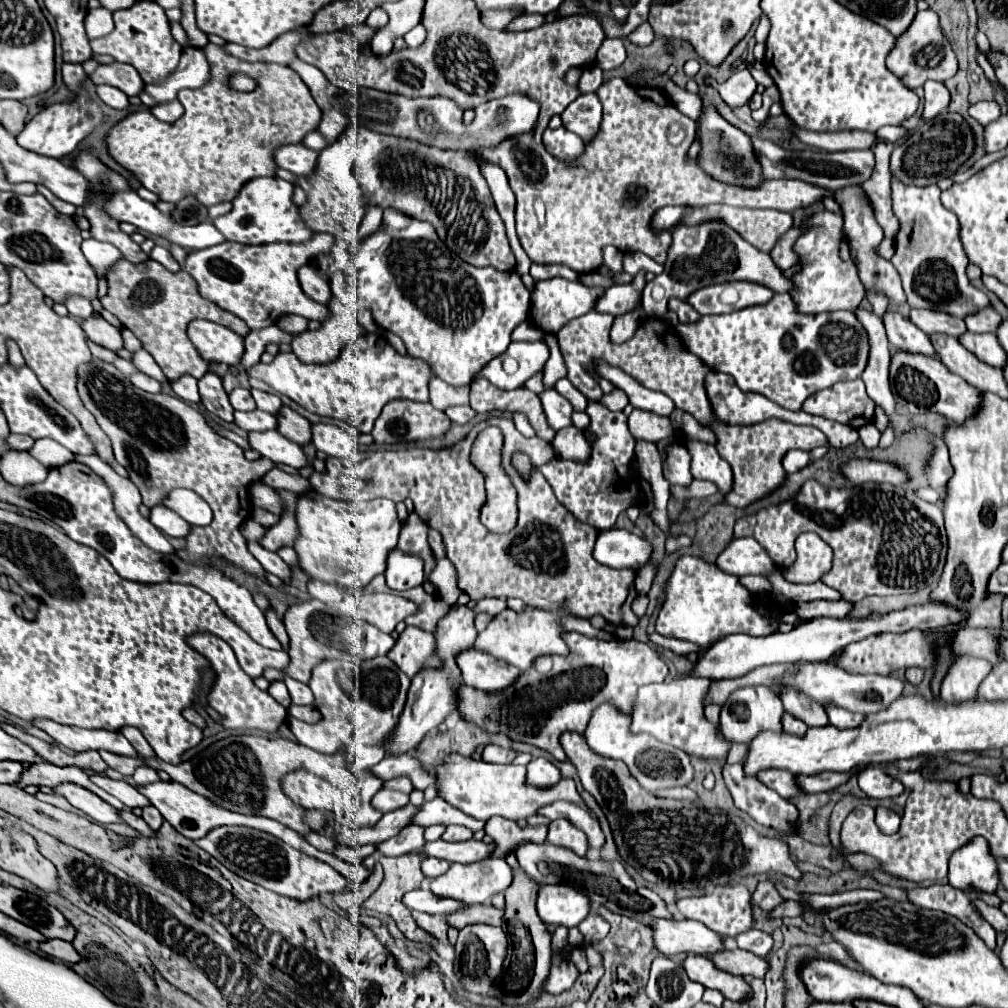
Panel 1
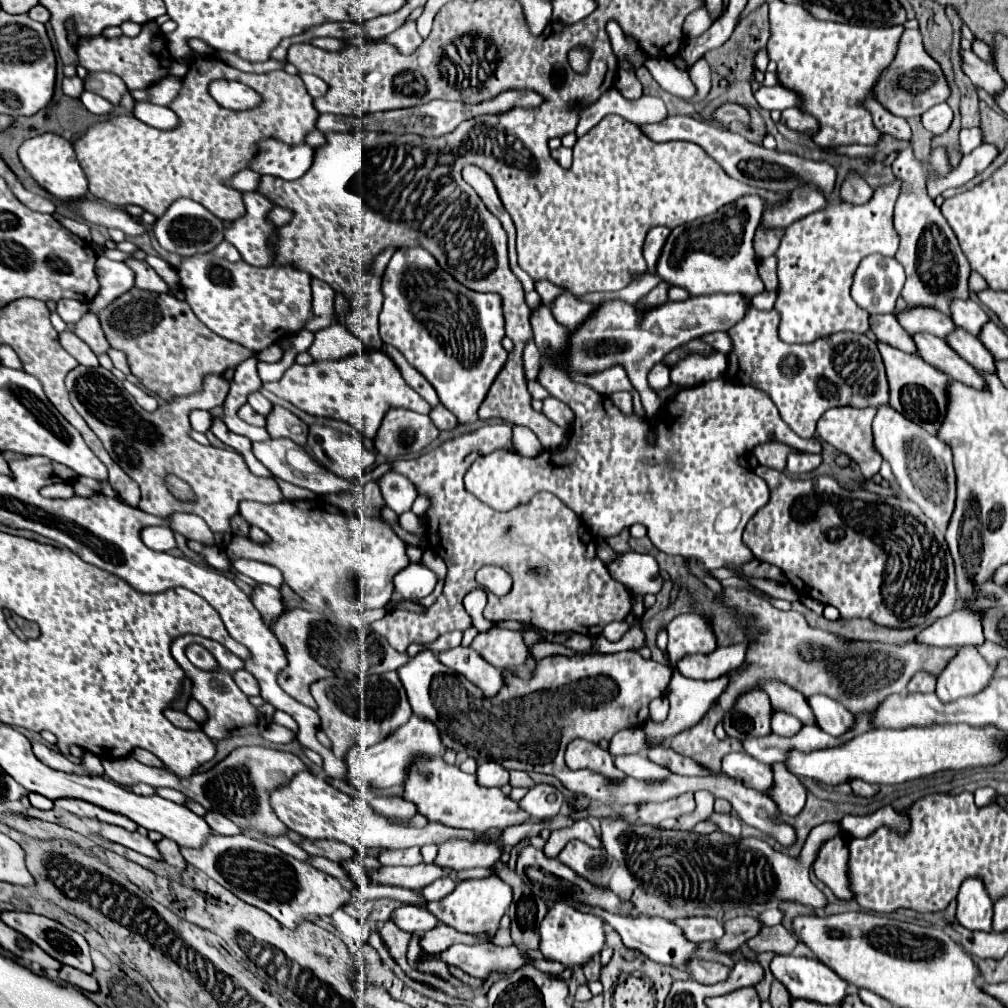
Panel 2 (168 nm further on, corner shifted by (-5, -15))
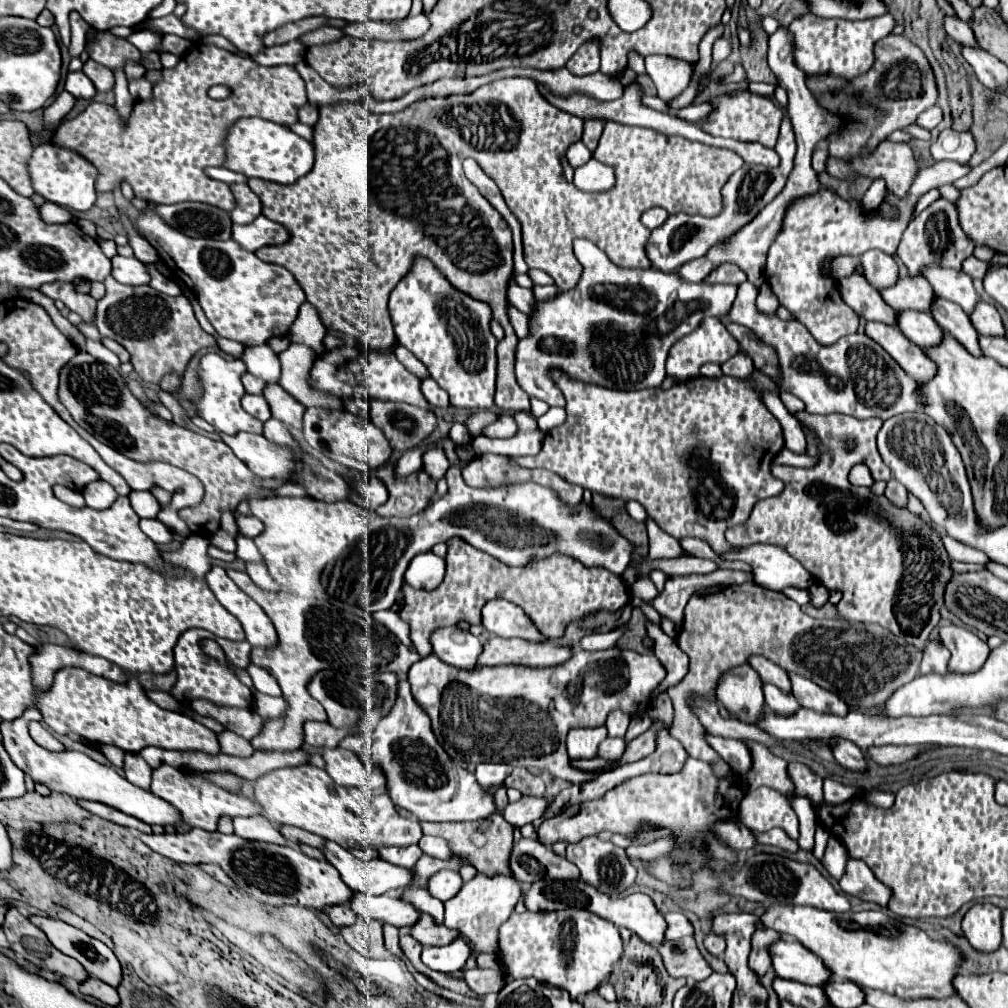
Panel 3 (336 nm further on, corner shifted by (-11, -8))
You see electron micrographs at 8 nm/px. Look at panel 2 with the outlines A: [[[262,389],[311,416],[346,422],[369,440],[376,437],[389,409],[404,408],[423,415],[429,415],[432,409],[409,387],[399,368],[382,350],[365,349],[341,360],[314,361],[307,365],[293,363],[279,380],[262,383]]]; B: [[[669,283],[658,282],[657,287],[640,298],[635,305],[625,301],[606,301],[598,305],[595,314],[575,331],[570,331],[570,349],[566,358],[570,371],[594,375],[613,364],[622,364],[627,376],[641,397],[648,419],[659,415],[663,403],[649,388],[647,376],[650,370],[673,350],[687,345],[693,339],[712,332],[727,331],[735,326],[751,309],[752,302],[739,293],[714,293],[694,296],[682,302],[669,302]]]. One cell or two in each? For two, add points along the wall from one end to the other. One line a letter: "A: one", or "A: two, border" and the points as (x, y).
A: one
B: two, border (667, 301), (657, 304), (640, 314), (635, 310), (634, 305)

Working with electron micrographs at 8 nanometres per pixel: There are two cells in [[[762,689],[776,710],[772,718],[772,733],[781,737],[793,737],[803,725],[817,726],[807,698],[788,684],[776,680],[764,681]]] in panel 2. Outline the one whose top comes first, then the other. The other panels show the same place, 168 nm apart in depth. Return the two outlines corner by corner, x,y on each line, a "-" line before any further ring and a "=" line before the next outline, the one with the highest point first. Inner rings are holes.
776,680
764,681
762,689
769,696
774,710
786,712
786,714
798,718
802,725
817,726
813,710
801,692
=
775,711
772,718
772,733
781,737
793,737
803,728
798,718
786,714
786,712

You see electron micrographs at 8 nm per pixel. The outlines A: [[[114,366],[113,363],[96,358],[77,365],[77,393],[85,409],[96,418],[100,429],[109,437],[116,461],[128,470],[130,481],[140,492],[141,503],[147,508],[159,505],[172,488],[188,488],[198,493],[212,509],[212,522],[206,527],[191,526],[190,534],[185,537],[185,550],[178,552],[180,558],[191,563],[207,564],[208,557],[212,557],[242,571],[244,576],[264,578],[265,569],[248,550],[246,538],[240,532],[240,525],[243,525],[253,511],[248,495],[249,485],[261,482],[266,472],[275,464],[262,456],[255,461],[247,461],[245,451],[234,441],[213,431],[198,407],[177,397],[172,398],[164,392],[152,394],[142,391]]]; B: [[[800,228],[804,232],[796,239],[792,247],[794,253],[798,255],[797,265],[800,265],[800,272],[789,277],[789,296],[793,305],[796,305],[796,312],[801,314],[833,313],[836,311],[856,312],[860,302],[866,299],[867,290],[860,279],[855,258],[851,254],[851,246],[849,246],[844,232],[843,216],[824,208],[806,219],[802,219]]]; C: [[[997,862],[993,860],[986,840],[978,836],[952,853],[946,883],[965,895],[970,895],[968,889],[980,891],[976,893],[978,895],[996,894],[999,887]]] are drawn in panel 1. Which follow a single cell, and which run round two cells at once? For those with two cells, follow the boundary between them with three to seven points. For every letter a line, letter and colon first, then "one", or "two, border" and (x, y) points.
A: one
B: one
C: one

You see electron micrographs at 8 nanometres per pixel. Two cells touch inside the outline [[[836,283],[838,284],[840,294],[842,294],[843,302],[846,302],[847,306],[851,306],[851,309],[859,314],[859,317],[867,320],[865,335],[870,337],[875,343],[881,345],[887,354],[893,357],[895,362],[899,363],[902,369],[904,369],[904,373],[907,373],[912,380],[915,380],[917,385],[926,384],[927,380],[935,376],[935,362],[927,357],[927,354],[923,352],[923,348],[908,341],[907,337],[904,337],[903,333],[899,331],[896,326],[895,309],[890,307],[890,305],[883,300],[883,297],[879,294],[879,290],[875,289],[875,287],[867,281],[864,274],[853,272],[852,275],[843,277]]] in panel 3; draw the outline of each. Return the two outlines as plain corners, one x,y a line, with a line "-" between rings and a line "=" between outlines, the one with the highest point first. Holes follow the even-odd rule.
853,272
852,275
843,277
837,282
843,302
859,317
867,321
880,321
887,325
896,324
896,311
886,301
883,300
879,290
875,289
864,274
=
867,321
865,335
881,345
904,369
904,373
915,380
916,384
926,384
935,376
936,365
915,343
908,341
896,324
887,325
880,321

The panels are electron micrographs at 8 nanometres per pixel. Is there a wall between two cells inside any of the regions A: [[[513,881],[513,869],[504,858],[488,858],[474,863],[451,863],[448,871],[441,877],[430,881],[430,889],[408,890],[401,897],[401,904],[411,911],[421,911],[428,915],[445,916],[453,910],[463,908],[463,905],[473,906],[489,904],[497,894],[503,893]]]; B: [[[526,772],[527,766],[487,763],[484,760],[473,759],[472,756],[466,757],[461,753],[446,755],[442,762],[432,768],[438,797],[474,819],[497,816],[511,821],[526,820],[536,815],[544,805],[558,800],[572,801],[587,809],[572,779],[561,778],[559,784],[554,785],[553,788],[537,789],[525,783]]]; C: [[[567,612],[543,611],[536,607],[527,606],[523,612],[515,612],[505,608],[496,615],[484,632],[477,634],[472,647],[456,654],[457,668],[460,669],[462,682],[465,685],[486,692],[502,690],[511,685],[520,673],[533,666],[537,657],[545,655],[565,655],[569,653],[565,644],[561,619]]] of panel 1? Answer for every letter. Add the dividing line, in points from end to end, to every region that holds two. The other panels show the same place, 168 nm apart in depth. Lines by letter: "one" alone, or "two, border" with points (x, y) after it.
A: two, border (429, 890), (438, 896), (455, 899), (462, 906)
B: one
C: two, border (473, 645), (475, 648), (490, 652), (498, 658), (513, 664), (521, 671)

